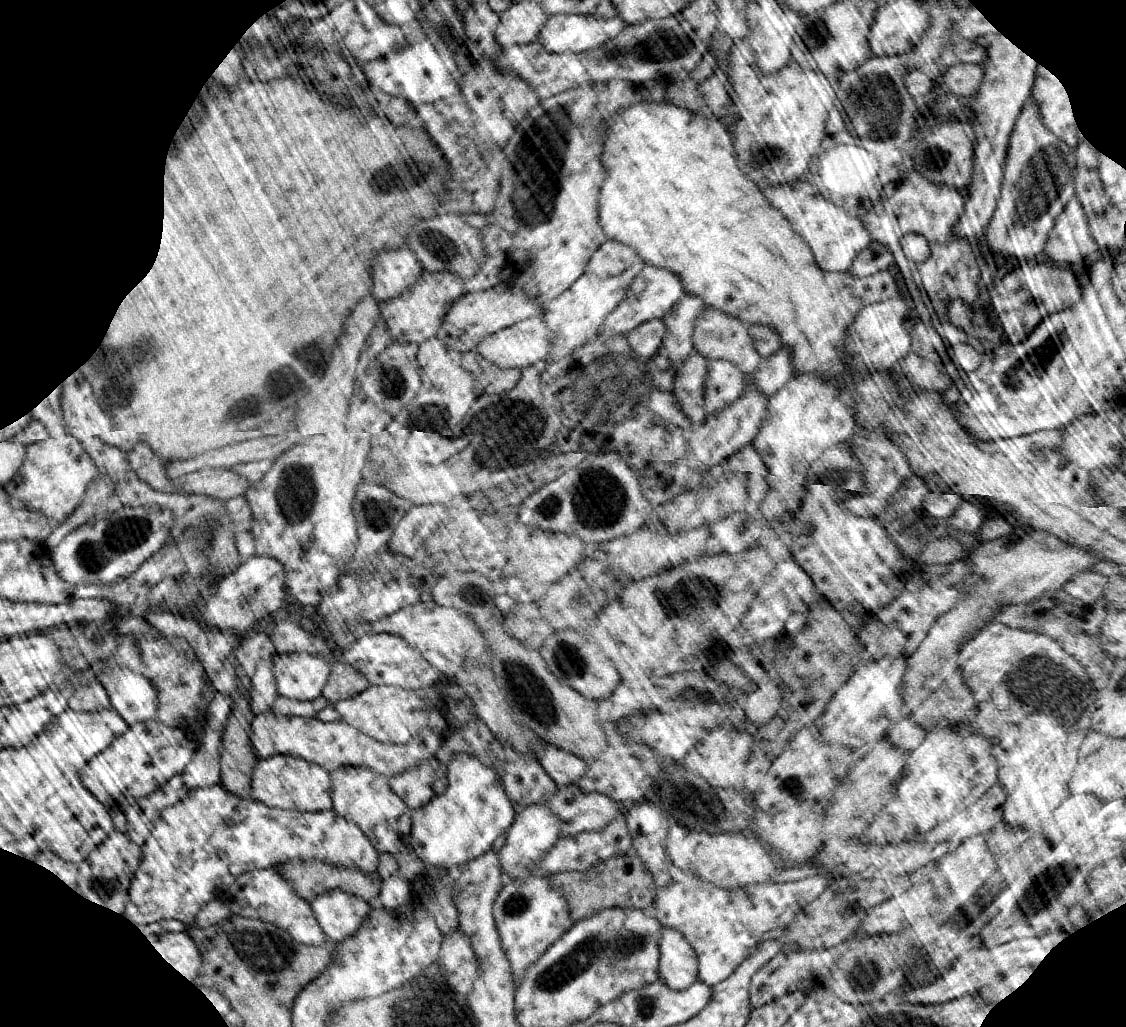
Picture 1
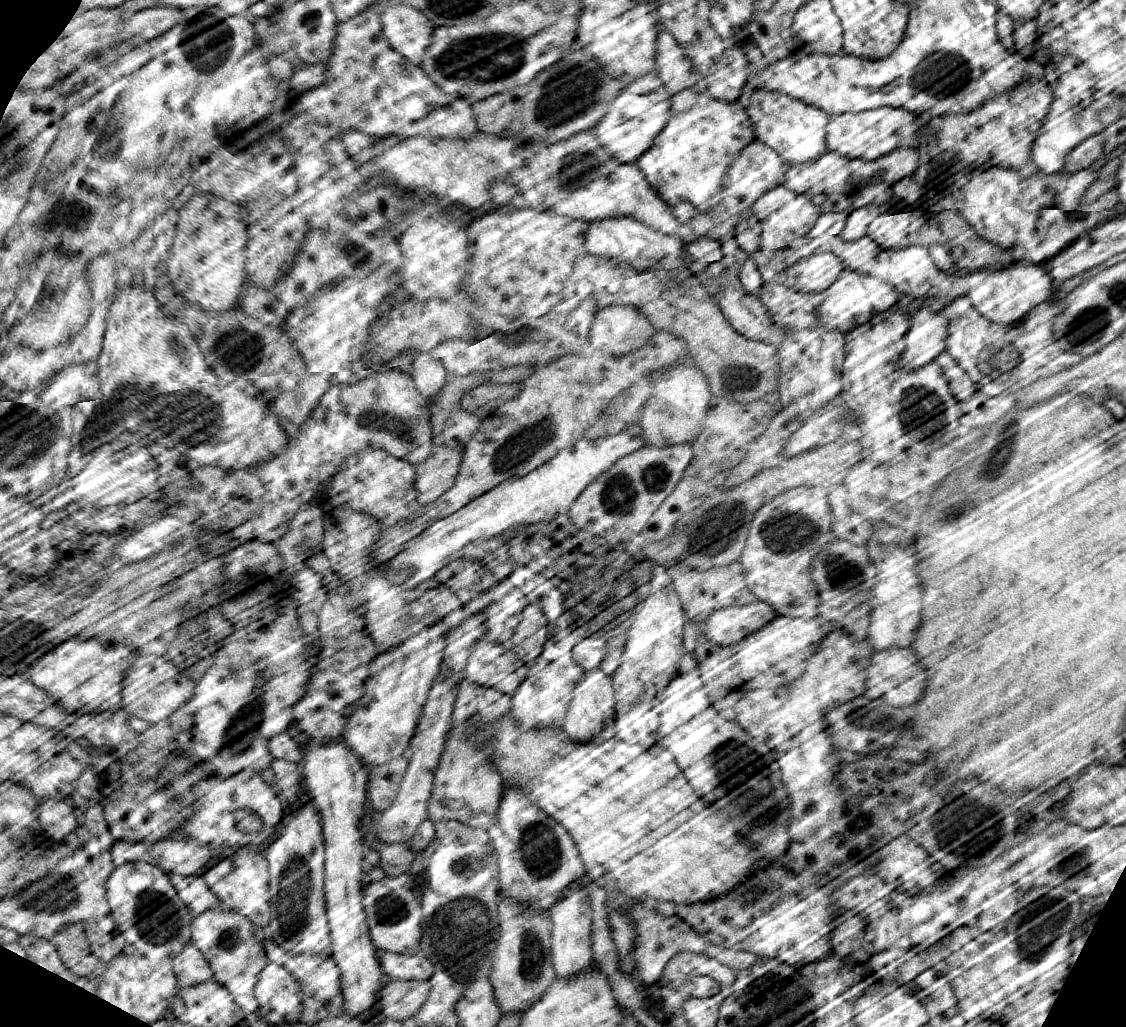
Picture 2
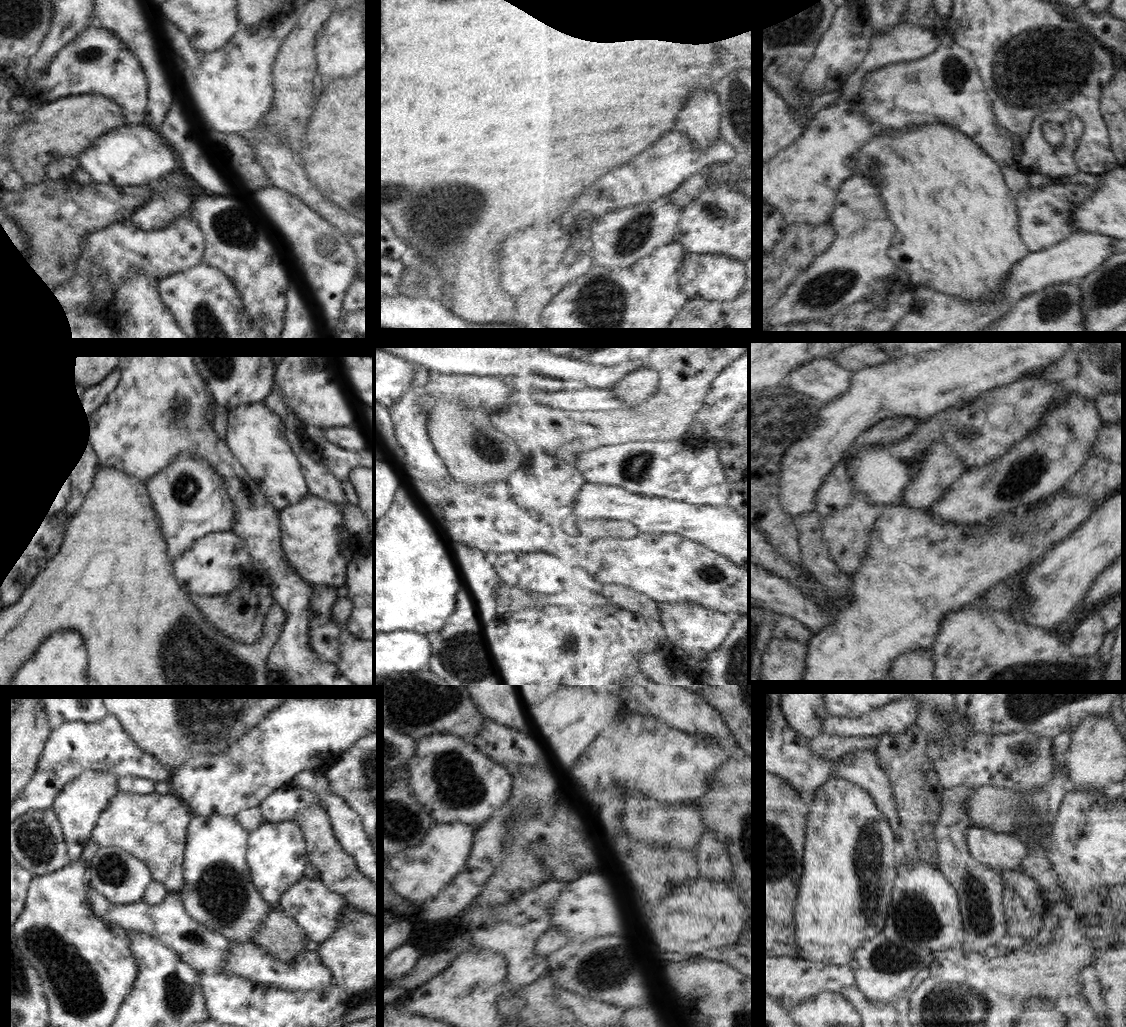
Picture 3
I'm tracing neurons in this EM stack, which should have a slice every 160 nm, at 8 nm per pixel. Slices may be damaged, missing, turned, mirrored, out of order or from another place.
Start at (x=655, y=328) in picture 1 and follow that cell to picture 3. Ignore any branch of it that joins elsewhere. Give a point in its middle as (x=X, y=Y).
(x=819, y=376)

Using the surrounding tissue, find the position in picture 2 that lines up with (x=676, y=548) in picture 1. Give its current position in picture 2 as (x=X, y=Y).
(x=549, y=472)

